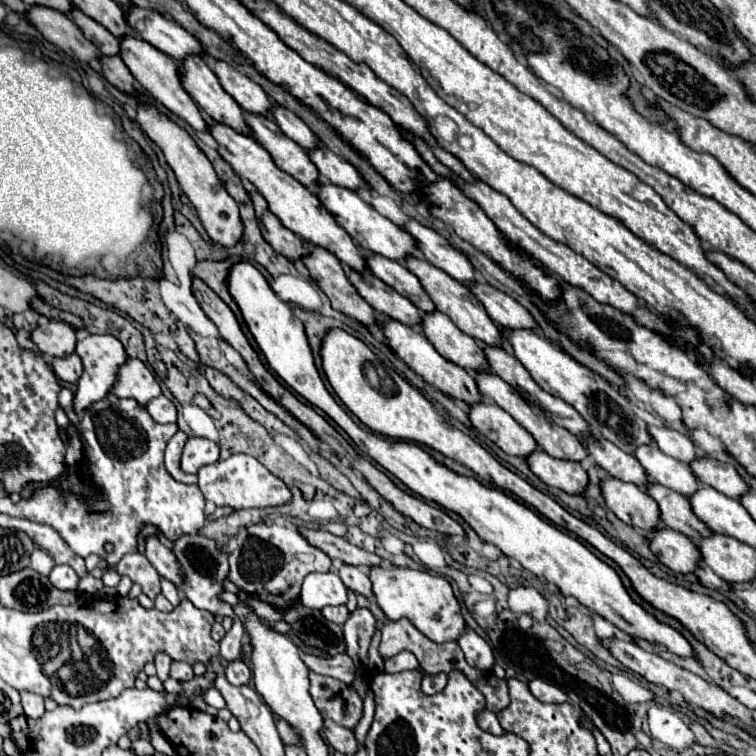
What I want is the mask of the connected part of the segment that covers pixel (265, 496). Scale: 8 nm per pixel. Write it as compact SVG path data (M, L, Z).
M231 455L225 461L217 461L211 465L205 465L197 473L199 489L205 497L205 501L211 501L217 507L231 507L231 509L251 509L251 507L273 507L273 505L285 505L291 501L291 493L287 485L275 477L269 469L265 469L255 457L251 455Z

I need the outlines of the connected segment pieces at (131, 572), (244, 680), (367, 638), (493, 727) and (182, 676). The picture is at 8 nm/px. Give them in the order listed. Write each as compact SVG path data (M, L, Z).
M127 553L115 567L115 571L119 575L127 575L133 583L141 585L141 591L155 599L161 593L159 587L159 573L155 571L155 567L147 561L147 557L143 553Z
M241 659L237 661L231 661L225 669L225 677L231 685L247 685L251 681L251 671L249 671L249 665Z
M355 609L355 613L349 615L349 619L343 625L345 643L347 643L347 655L359 665L367 667L367 651L371 645L371 639L375 635L375 617L369 609Z
M483 709L483 713L479 713L477 725L479 725L483 731L489 731L489 733L493 733L493 735L503 735L503 733L505 733L505 731L501 729L499 721L497 721L497 715L491 713L491 711L487 711L487 709Z
M173 661L171 663L171 673L169 673L173 679L177 681L189 681L193 677L193 669L189 663L185 661Z

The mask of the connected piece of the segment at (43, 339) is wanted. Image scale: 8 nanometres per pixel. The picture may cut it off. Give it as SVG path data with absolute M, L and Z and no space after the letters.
M45 321L31 331L31 341L43 355L65 357L75 353L75 329L63 321Z

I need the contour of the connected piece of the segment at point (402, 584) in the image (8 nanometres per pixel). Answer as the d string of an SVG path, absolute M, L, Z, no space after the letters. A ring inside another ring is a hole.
M373 565L369 567L369 579L373 583L373 597L387 619L391 621L399 621L403 617L409 619L425 637L429 637L435 643L455 641L459 633L465 631L465 621L461 617L459 603L445 577L407 567ZM433 615L439 615L441 619L435 621Z

